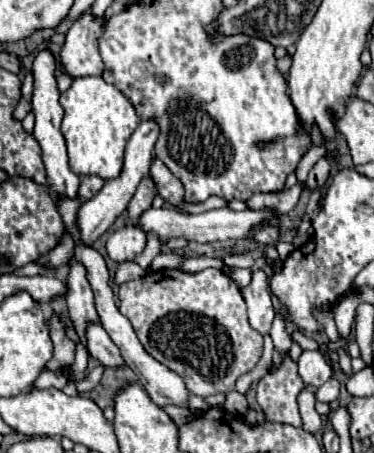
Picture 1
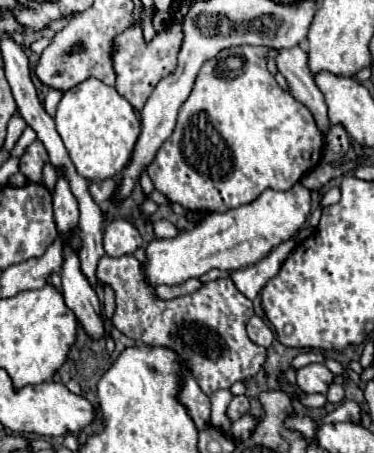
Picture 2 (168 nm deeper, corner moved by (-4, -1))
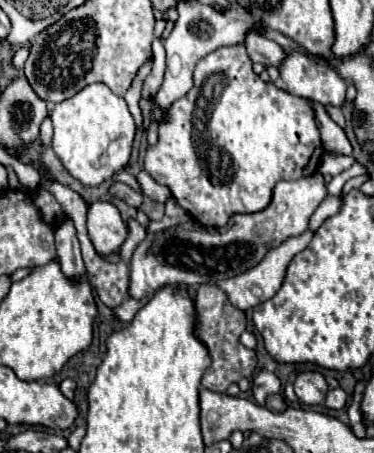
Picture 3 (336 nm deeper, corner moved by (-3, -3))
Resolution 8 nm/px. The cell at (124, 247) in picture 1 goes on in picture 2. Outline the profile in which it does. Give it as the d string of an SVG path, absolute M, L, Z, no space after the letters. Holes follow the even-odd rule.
M111 220L103 234L105 252L113 258L133 254L137 248L143 246L139 230L127 220Z

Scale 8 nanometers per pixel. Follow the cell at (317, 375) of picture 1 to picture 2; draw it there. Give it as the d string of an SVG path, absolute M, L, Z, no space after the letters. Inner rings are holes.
M309 364L297 370L297 386L305 394L313 394L313 392L325 394L331 382L333 382L333 374L325 364Z

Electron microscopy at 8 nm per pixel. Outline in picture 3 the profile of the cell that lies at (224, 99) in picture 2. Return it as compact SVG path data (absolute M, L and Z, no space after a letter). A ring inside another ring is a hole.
M236 44L220 48L214 56L206 56L196 64L194 86L166 110L160 122L158 142L146 150L144 168L158 184L172 190L176 202L194 220L208 228L222 228L232 214L264 210L272 200L276 182L298 180L316 172L322 154L324 148L310 102L300 96L288 96L272 82L262 82L252 72L252 60L248 60L244 44Z

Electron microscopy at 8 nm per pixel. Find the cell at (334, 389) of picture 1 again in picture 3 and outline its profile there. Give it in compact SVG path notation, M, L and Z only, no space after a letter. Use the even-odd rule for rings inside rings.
M336 388L336 390L330 390L326 394L326 406L332 408L332 410L342 410L346 406L346 400L348 400L348 394L342 390L342 388Z

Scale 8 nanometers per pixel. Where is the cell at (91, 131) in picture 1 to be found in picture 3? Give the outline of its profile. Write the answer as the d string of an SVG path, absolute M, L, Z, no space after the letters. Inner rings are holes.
M90 84L72 98L58 102L50 118L54 126L52 150L66 172L82 184L98 186L128 164L136 126L124 98L116 96L106 84Z

